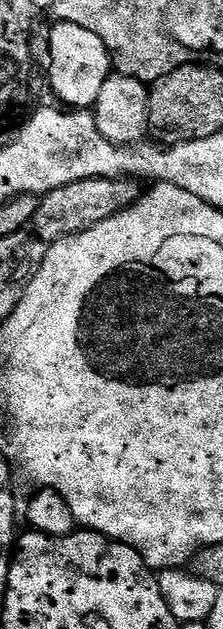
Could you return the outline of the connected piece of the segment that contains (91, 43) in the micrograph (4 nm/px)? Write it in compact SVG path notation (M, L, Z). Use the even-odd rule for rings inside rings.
M56 22L48 30L50 39L50 63L47 78L54 89L60 104L72 107L77 111L89 111L96 106L99 91L103 91L103 83L111 75L109 52L103 47L103 41L95 31L87 31L87 27L79 27L79 23Z

